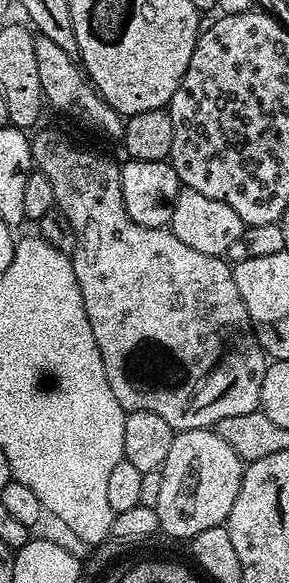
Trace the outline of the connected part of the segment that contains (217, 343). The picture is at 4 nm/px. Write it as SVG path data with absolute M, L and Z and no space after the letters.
M39 128L32 137L34 163L37 172L48 175L48 183L52 183L55 206L61 209L64 215L68 215L68 223L72 223L72 231L76 231L76 247L72 254L76 283L84 299L84 311L88 311L88 323L92 323L92 335L96 335L96 347L100 347L100 359L104 359L104 375L108 375L108 387L112 387L112 395L116 395L120 407L132 413L152 411L152 415L160 415L160 419L164 419L164 423L168 423L176 431L209 429L217 427L220 419L255 412L259 408L260 383L264 383L268 358L254 334L248 307L244 307L244 299L240 299L233 268L222 257L203 255L200 251L188 247L182 240L176 239L176 235L170 232L169 228L140 227L140 223L133 221L124 207L124 191L120 187L122 170L119 162L109 161L104 154L97 153L94 149L81 149L80 146L73 145L68 138L61 137L54 129L41 129Z

